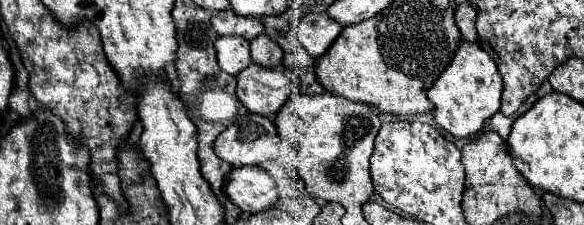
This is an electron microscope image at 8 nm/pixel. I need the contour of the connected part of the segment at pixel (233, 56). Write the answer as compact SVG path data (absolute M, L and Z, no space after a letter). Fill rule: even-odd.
M219 37L215 41L215 51L217 51L219 67L229 75L237 75L253 63L249 53L249 43L245 39Z

